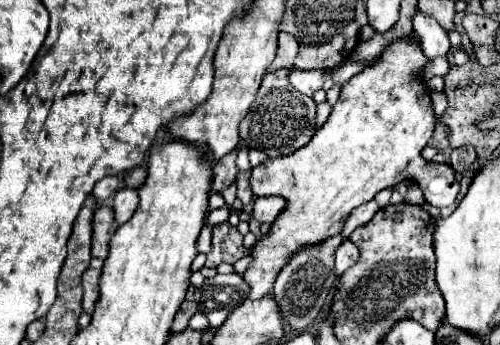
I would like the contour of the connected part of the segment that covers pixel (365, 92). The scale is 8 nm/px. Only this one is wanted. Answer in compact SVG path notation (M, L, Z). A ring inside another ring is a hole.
M414 36L408 40L398 40L394 48L384 50L378 62L342 86L340 100L334 104L332 114L324 122L324 126L314 134L314 138L300 150L282 158L268 158L260 166L252 170L250 186L254 194L274 194L286 200L286 208L270 226L270 232L264 234L250 250L252 264L242 274L242 278L250 286L250 300L264 298L272 292L272 284L278 272L288 264L288 260L306 246L320 244L342 232L346 218L350 212L370 202L380 190L394 188L400 182L416 182L428 204L436 208L448 208L458 196L458 182L454 178L454 168L448 164L428 162L420 156L420 150L428 144L436 118L432 116L432 102L428 96L428 88L420 82L420 70L428 62L428 58L418 50Z

